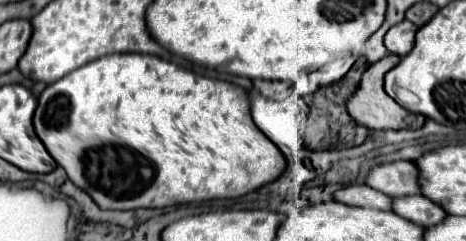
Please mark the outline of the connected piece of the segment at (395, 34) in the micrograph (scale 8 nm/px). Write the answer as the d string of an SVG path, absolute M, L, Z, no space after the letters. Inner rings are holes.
M409 20L399 22L397 26L393 26L387 34L385 34L385 46L391 54L397 56L405 56L411 52L413 44L415 44L415 34L417 34L417 26Z

